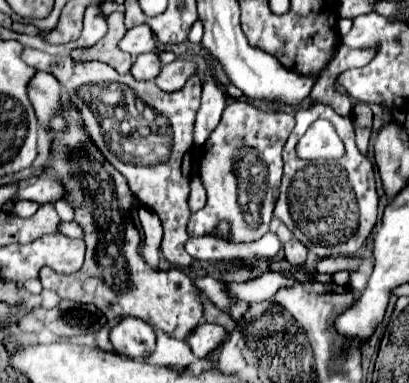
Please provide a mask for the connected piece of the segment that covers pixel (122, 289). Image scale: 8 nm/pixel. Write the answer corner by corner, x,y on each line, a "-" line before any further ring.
62,102
60,116
66,126
62,136
52,140
48,160
42,168
62,182
62,200
74,206
74,220
84,230
86,262
76,272
76,280
74,274
68,276
54,270
42,270
42,286
54,290
60,298
94,304
108,318
134,316
170,338
188,340
188,336
202,324
200,320
204,316
200,290
180,268
155,270
144,262
138,254
140,234
130,216
134,194
130,192
126,178
112,168
112,164
86,134
86,128
80,124
80,110
72,102

